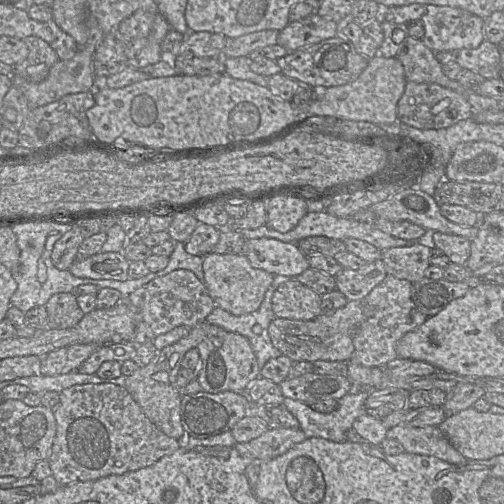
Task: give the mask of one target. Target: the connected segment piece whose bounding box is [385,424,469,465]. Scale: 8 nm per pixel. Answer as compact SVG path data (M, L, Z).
M399 424L388 429L385 438L400 442L407 453L434 456L455 465L469 461L455 449L438 426L408 427Z

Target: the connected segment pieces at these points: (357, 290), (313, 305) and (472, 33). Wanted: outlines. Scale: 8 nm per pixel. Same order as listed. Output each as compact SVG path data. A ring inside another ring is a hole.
M381 258L366 263L357 270L342 269L334 278L336 289L343 293L348 301L356 301L364 299L386 276Z
M296 279L281 283L272 296L275 317L312 320L322 314L321 296Z
M429 4L421 20L424 26L421 40L433 52L474 49L485 40L484 19L460 8Z

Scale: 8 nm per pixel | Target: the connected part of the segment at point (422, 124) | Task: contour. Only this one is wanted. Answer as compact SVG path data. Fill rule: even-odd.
M407 82L397 104L397 117L400 122L417 129L442 129L471 118L472 107L465 97L438 84Z

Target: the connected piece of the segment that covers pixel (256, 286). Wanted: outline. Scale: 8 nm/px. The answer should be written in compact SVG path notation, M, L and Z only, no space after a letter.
M217 254L203 256L204 285L216 307L240 316L256 311L266 291L274 281L274 275L254 268L244 254Z

